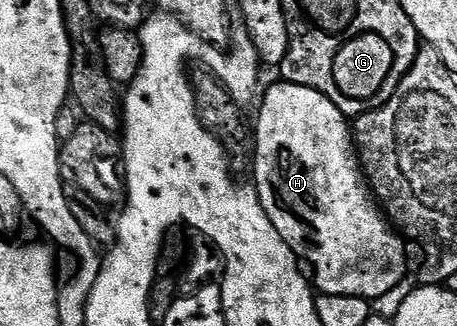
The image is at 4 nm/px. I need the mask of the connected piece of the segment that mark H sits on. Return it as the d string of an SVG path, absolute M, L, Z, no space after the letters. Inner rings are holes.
M275 83L269 86L256 116L254 187L260 195L262 210L266 210L270 222L274 222L274 230L282 234L299 259L312 267L310 272L315 287L320 287L323 295L361 296L363 300L373 302L388 290L393 290L410 272L409 249L401 233L389 223L366 187L354 132L339 103L333 97L301 84Z

